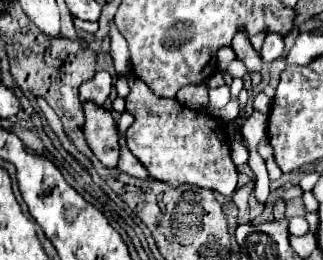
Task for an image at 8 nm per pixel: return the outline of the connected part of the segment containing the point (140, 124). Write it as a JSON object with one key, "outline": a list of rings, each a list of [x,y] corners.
{"outline":[[[130,75],[128,85],[130,95],[126,99],[126,111],[134,115],[134,123],[126,129],[126,145],[132,155],[148,169],[150,177],[170,183],[172,187],[194,185],[230,197],[236,189],[238,171],[230,159],[226,125],[216,117],[198,115],[194,111],[166,115],[166,105],[170,103],[168,99],[156,97],[134,75]]]}

